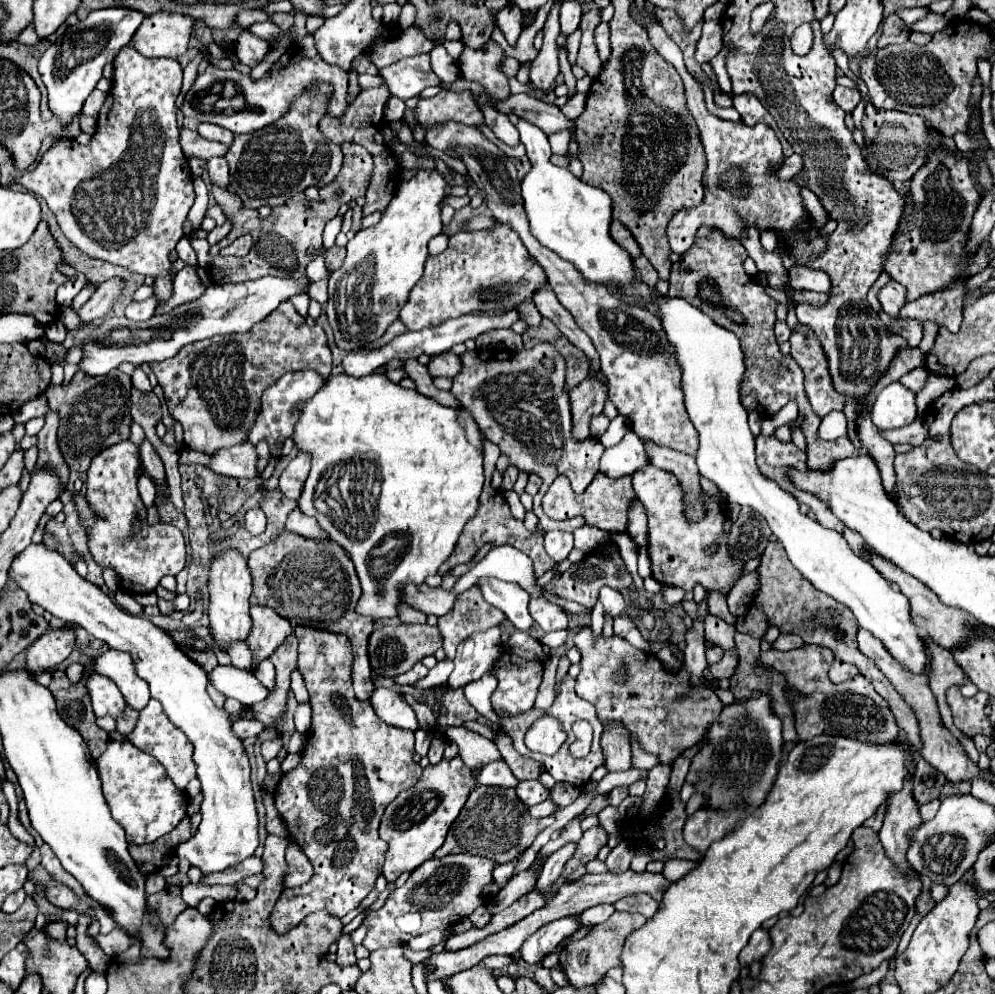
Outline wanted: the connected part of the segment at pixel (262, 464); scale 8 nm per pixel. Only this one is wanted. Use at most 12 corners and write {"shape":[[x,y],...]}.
{"shape":[[266,440],[256,445],[258,454],[257,469],[260,475],[270,457]]}

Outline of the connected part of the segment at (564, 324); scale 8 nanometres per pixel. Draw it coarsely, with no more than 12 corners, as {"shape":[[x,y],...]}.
{"shape":[[551,286],[535,290],[533,304],[571,344],[589,358],[589,376],[599,372],[599,354]]}

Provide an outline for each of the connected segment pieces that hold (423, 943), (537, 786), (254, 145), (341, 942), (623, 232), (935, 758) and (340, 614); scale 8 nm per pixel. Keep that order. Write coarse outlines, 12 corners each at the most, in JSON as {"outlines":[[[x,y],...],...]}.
{"outlines":[[[453,926],[419,934],[407,942],[411,950],[429,950],[453,934]],[[539,780],[517,784],[517,796],[527,806],[549,798]],[[331,84],[235,136],[225,158],[247,208],[323,188],[343,154],[319,132]],[[349,936],[337,940],[339,966],[353,966],[357,962],[355,948]],[[619,220],[611,222],[611,238],[625,248],[633,258],[641,254],[633,240]],[[857,628],[875,662],[919,718],[921,756],[947,780],[979,778],[941,724],[927,676],[911,676],[881,640]],[[281,530],[253,550],[253,606],[349,638],[353,688],[375,688],[373,620],[333,540]]]}

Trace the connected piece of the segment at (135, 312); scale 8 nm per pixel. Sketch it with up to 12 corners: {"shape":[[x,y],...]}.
{"shape":[[155,294],[143,302],[131,302],[125,316],[149,320],[159,300]]}

